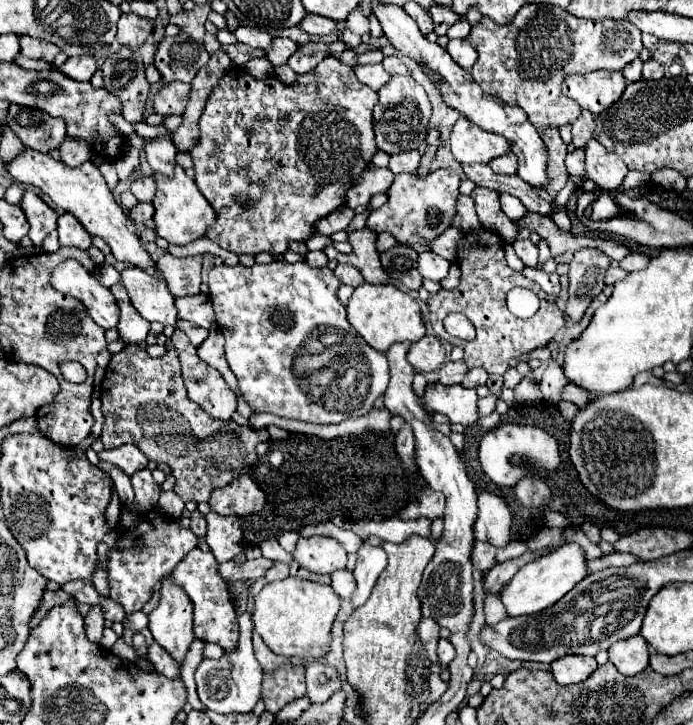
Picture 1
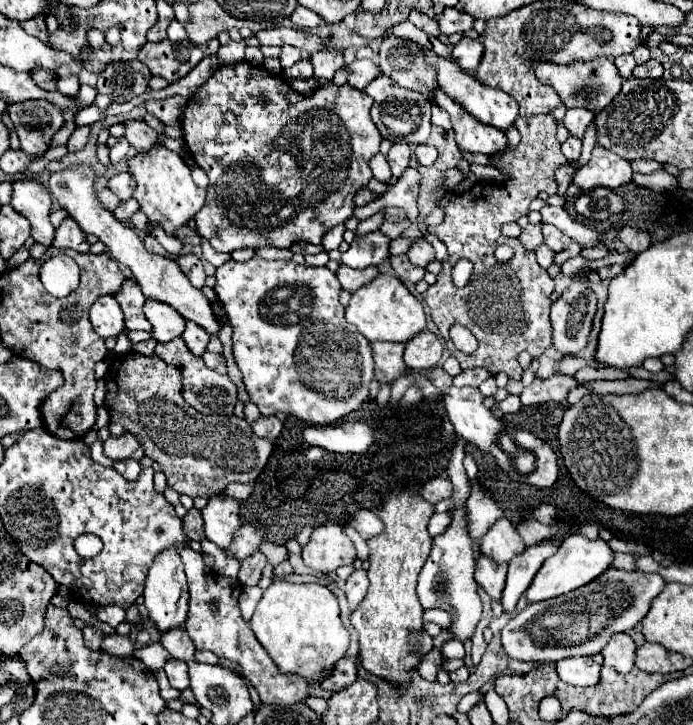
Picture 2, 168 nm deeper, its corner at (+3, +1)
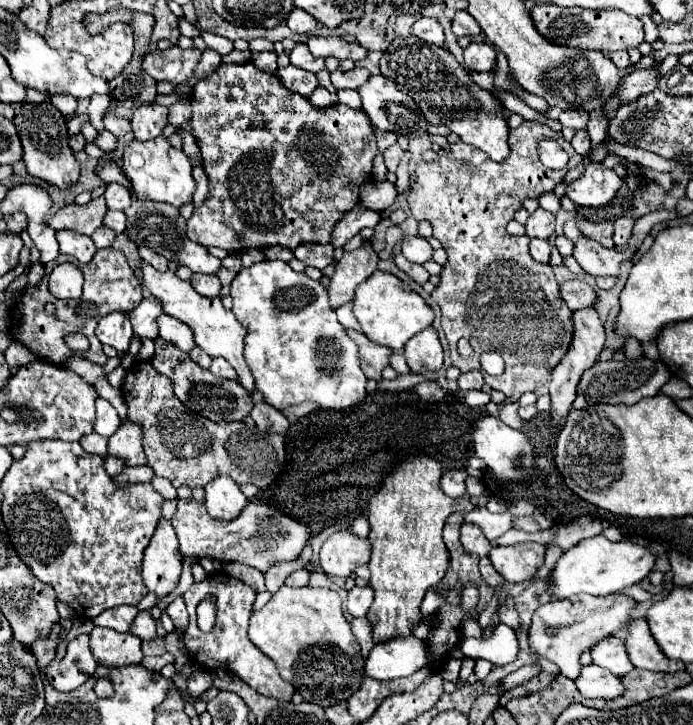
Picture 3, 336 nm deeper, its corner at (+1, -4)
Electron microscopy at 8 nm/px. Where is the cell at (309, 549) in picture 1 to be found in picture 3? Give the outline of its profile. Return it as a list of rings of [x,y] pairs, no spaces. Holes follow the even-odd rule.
[[[349,529],[331,535],[321,547],[321,567],[327,575],[351,577],[357,565],[365,565],[371,555],[371,541],[353,535]]]

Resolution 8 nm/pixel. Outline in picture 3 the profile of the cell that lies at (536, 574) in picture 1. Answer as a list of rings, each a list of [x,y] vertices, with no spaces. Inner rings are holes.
[[[603,535],[591,537],[577,543],[573,549],[561,555],[553,571],[553,583],[547,585],[547,589],[551,597],[557,597],[557,599],[569,599],[579,593],[611,595],[615,591],[621,591],[645,579],[653,571],[655,561],[657,561],[657,555],[647,547],[625,543],[625,541],[611,543]]]

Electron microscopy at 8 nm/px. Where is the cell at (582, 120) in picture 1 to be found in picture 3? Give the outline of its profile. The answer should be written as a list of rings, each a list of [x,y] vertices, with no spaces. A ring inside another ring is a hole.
[[[571,109],[571,111],[561,111],[557,119],[561,121],[563,127],[573,127],[573,129],[577,131],[577,129],[585,129],[585,127],[587,127],[589,113],[583,113],[583,111],[575,111],[575,109]]]

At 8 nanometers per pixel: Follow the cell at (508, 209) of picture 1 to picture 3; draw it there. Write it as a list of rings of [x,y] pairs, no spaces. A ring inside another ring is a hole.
[[[553,191],[551,193],[543,193],[541,199],[539,199],[539,203],[541,203],[543,209],[547,209],[551,213],[557,213],[561,209],[561,199]]]

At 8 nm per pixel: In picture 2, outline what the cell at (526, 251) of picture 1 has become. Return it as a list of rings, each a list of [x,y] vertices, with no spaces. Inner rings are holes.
[[[529,224],[523,232],[521,232],[521,236],[519,236],[519,240],[521,240],[521,244],[525,244],[525,248],[529,248],[529,252],[531,250],[537,250],[539,246],[543,246],[543,234],[541,234],[541,224]]]

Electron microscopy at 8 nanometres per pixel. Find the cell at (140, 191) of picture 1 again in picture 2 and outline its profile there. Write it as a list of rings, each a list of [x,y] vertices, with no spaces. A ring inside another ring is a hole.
[[[129,172],[125,174],[115,174],[111,180],[109,180],[109,188],[117,194],[119,200],[129,200],[135,192],[135,182],[133,182],[133,176],[129,176]]]

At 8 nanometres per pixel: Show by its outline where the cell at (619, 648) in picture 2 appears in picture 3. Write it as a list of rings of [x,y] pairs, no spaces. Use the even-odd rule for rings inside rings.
[[[611,635],[611,637],[605,637],[603,641],[599,641],[599,645],[595,645],[595,649],[591,651],[593,655],[593,663],[603,667],[603,669],[609,669],[611,673],[623,677],[627,675],[633,665],[625,653],[625,645],[619,637]]]

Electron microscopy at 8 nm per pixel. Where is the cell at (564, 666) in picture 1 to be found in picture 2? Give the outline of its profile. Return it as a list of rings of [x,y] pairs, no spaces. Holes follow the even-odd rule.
[[[573,656],[555,664],[557,676],[571,686],[595,686],[599,682],[601,666],[589,656]]]

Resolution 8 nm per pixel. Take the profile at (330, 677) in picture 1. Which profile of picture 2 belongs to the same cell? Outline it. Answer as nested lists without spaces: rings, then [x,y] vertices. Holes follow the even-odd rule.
[[[357,656],[355,658],[343,658],[343,660],[339,660],[333,666],[333,670],[331,670],[331,678],[323,678],[317,684],[323,690],[339,690],[339,688],[345,688],[345,686],[353,684],[357,680],[357,674],[355,674],[357,662],[359,662]]]

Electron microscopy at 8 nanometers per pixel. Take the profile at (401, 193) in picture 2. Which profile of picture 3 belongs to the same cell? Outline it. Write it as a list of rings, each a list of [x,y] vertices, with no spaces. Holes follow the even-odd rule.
[[[357,205],[353,211],[345,213],[341,221],[333,229],[331,243],[335,247],[343,247],[351,237],[355,237],[365,227],[375,227],[381,220],[379,212],[367,209],[365,205]]]

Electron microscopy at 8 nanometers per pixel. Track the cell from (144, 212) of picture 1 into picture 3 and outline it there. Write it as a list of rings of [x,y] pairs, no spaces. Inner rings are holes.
[[[107,211],[103,223],[105,223],[105,227],[109,227],[113,231],[123,233],[125,231],[125,213],[123,211]]]

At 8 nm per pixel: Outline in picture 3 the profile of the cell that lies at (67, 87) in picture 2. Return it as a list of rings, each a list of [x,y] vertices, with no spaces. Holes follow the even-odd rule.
[[[61,95],[61,97],[53,97],[51,103],[53,103],[65,117],[75,115],[75,109],[77,109],[77,99],[75,99],[75,97],[71,97],[71,95]]]

